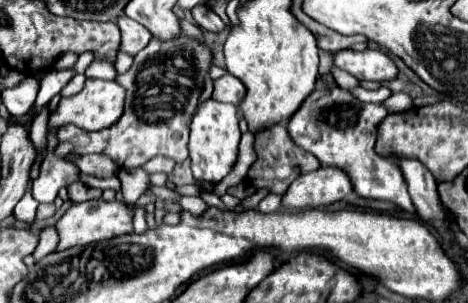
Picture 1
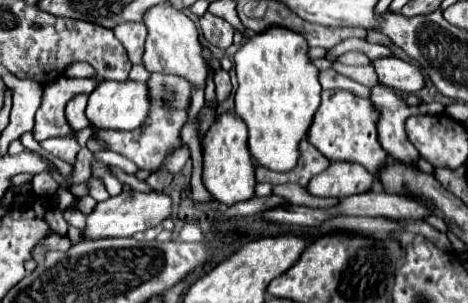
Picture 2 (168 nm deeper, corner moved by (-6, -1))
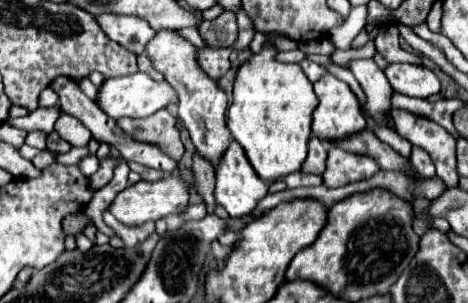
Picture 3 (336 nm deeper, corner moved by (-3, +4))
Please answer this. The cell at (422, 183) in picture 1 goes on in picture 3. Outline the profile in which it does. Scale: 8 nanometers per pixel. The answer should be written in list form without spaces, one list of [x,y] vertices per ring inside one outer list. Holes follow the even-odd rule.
[[[373,58],[369,60],[351,60],[349,70],[359,80],[363,92],[367,94],[367,112],[385,126],[385,116],[391,110],[389,98],[391,98],[391,84],[387,82],[387,76],[377,66]]]

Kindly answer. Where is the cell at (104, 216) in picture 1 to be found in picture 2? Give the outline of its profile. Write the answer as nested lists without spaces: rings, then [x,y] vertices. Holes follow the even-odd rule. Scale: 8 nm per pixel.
[[[122,191],[116,197],[110,197],[94,207],[92,213],[86,215],[84,239],[104,239],[104,237],[132,237],[150,227],[156,227],[162,219],[172,215],[170,209],[172,199],[164,193],[138,193],[138,191]]]

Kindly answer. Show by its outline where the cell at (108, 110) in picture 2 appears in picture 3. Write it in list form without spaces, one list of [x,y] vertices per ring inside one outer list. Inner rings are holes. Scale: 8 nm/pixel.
[[[135,72],[135,74],[129,74],[129,76],[105,80],[105,84],[99,88],[99,100],[97,100],[97,104],[101,106],[101,110],[107,112],[115,120],[121,118],[121,116],[147,118],[147,116],[155,114],[157,110],[173,106],[177,102],[179,102],[177,92],[165,80],[163,82],[155,82],[153,78],[149,78],[143,72]]]

